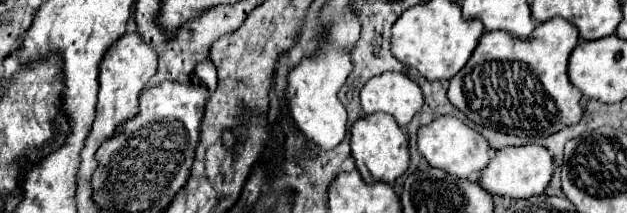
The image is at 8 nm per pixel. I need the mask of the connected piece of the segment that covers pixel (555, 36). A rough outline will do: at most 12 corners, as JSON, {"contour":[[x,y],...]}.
{"contour":[[578,29],[480,37],[448,99],[470,121],[540,139],[576,125]]}

